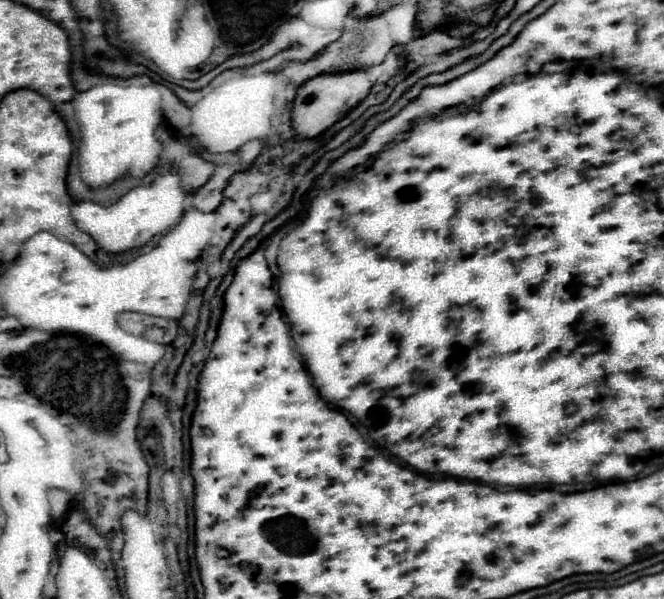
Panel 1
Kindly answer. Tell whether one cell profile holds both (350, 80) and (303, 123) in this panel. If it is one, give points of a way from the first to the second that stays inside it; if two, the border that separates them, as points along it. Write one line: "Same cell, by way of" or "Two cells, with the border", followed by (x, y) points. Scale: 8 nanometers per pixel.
Same cell, by way of (324, 95)

